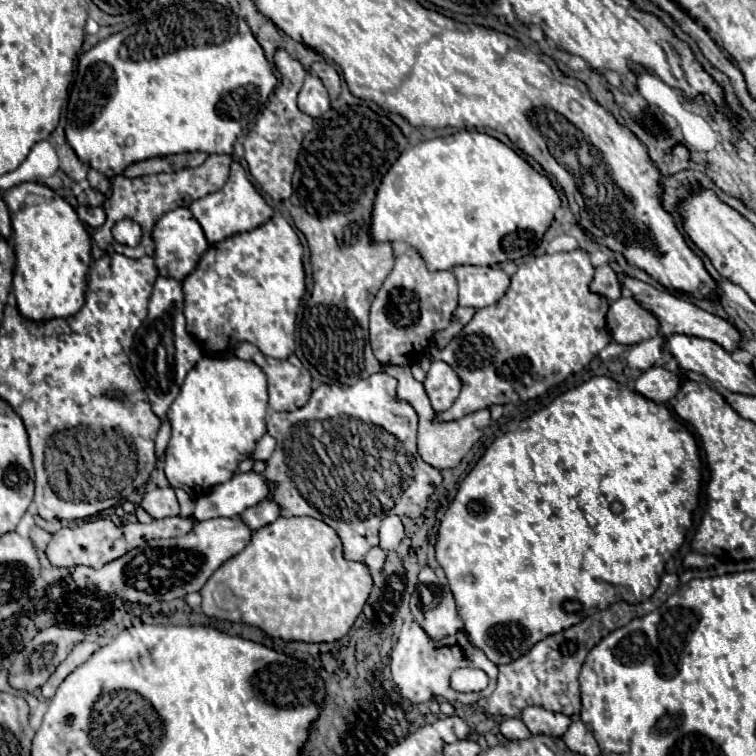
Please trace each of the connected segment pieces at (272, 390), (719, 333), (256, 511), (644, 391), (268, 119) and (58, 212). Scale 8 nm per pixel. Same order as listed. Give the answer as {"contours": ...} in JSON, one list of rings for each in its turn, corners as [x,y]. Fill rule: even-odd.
{"contours":[[[[238,343],[234,349],[236,357],[250,359],[262,367],[268,377],[268,407],[274,411],[296,411],[304,405],[312,393],[312,377],[300,365],[296,357],[274,359],[266,357],[252,343]]],[[[620,275],[620,281],[622,281],[622,287],[624,287],[624,293],[630,291],[630,295],[632,295],[646,311],[650,311],[650,313],[658,319],[660,331],[662,331],[664,335],[672,335],[672,333],[694,335],[694,337],[710,339],[710,341],[722,345],[722,347],[728,349],[728,351],[740,347],[740,339],[742,339],[742,337],[740,337],[738,329],[736,329],[732,323],[724,321],[722,317],[716,317],[716,315],[712,315],[712,313],[708,313],[708,311],[704,311],[704,309],[700,309],[700,307],[696,307],[696,305],[692,305],[692,303],[688,303],[688,301],[684,301],[684,299],[674,297],[674,295],[668,293],[668,291],[660,291],[660,289],[656,289],[656,287],[644,283],[644,281],[638,281],[638,279],[634,279],[634,277]]],[[[264,499],[260,505],[254,505],[240,515],[240,521],[252,531],[258,531],[264,525],[270,525],[276,519],[278,519],[278,509],[276,505],[272,505],[272,499]]],[[[652,367],[644,371],[634,385],[634,391],[654,403],[668,403],[680,389],[680,379],[676,373],[664,367]]],[[[278,49],[274,55],[274,65],[276,65],[278,73],[282,75],[280,87],[276,87],[274,99],[270,99],[268,107],[262,111],[254,129],[248,133],[248,137],[246,137],[248,141],[244,143],[244,159],[248,163],[250,173],[254,175],[254,179],[260,183],[262,191],[274,203],[282,203],[292,193],[290,179],[292,179],[292,171],[296,167],[296,157],[298,157],[304,135],[314,125],[314,119],[308,117],[306,113],[302,113],[296,105],[296,97],[298,97],[298,91],[302,89],[302,81],[306,75],[302,63],[292,59],[286,51]]],[[[30,181],[20,183],[4,191],[2,199],[8,205],[14,229],[16,265],[14,265],[12,291],[16,295],[18,309],[24,313],[24,317],[34,321],[40,321],[40,317],[70,317],[72,313],[76,313],[76,309],[80,309],[80,305],[84,305],[84,277],[88,277],[90,245],[92,245],[88,231],[80,225],[72,205],[42,183],[30,183]]]]}

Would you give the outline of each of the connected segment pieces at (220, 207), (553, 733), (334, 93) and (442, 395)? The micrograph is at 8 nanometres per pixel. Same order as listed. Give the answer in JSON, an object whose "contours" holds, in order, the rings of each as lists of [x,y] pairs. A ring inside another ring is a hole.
{"contours":[[[[240,163],[230,165],[229,179],[226,181],[226,185],[218,191],[218,195],[206,195],[202,199],[194,201],[189,209],[196,217],[196,221],[202,225],[210,243],[216,243],[216,241],[222,241],[224,237],[260,227],[260,225],[264,225],[264,221],[268,221],[268,217],[272,217],[272,207],[264,201],[262,195],[258,195],[254,185],[246,179],[246,173],[240,167]]],[[[526,707],[522,711],[522,721],[532,735],[550,735],[550,737],[562,737],[570,725],[570,717],[546,711],[542,707]]],[[[320,61],[320,63],[314,63],[310,67],[310,73],[316,73],[320,77],[320,81],[324,83],[330,99],[336,99],[340,95],[340,75],[336,73],[334,65],[330,65],[326,61]]],[[[434,361],[430,365],[422,385],[436,411],[448,409],[452,405],[452,401],[458,397],[460,387],[462,387],[456,373],[452,373],[452,367],[444,365],[444,361]]]]}

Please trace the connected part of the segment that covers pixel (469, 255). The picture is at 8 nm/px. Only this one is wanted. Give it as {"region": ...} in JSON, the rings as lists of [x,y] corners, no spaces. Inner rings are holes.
{"region":[[[458,131],[448,137],[420,141],[402,151],[392,163],[376,189],[370,239],[372,243],[408,243],[422,255],[430,271],[452,269],[454,265],[492,265],[514,261],[534,251],[550,227],[556,209],[560,209],[560,197],[552,183],[510,147],[486,133]]]}

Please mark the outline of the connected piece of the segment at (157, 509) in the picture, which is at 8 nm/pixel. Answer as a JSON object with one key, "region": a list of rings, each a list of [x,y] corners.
{"region":[[[154,487],[150,489],[144,499],[142,507],[154,517],[154,519],[164,519],[164,517],[174,517],[180,513],[176,495],[172,487]]]}

